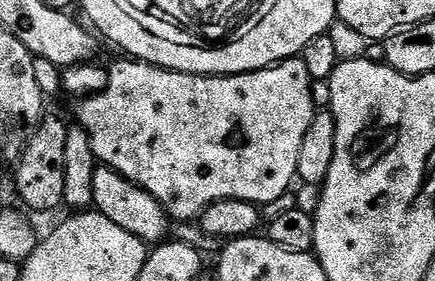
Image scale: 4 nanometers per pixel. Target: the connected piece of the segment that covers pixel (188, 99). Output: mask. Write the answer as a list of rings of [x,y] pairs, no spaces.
[[[301,59],[283,61],[281,65],[274,65],[270,69],[261,69],[255,73],[241,73],[235,77],[197,77],[191,73],[173,73],[171,69],[158,69],[142,61],[121,60],[114,66],[109,66],[110,82],[105,91],[96,97],[87,97],[79,104],[82,106],[78,109],[77,124],[90,137],[92,151],[99,162],[105,168],[116,170],[144,191],[148,191],[175,222],[190,221],[193,217],[194,220],[201,218],[202,214],[218,201],[250,201],[253,205],[265,207],[273,201],[280,200],[289,191],[290,184],[295,184],[298,176],[300,143],[304,143],[304,135],[308,135],[308,127],[316,112],[316,106],[314,106],[316,85],[310,80],[308,67]]]

